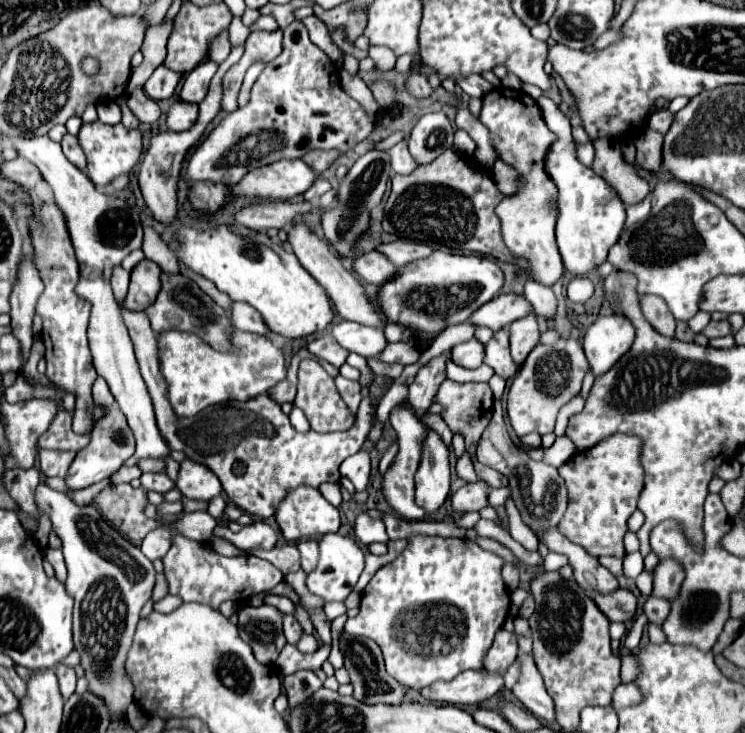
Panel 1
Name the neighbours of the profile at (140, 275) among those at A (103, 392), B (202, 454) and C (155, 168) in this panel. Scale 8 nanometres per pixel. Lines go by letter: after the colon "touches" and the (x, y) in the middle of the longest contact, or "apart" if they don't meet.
A: apart
B: touches (132, 310)
C: apart

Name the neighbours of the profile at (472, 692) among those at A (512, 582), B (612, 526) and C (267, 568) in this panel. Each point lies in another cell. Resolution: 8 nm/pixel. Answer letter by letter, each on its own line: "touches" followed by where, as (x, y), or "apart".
A: apart
B: apart
C: apart

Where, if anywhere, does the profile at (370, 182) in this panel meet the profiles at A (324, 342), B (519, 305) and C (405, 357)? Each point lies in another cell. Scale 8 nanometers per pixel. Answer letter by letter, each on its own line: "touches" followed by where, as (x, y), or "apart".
A: apart
B: apart
C: apart

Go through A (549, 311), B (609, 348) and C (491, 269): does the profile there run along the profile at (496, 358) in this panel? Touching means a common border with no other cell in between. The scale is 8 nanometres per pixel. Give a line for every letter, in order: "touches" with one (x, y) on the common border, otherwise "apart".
A: apart
B: apart
C: apart

